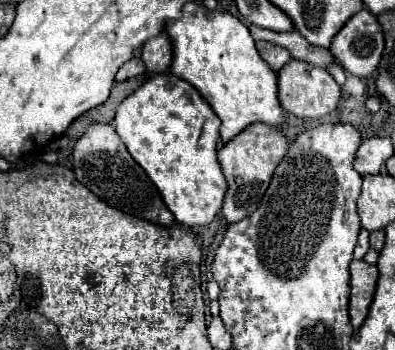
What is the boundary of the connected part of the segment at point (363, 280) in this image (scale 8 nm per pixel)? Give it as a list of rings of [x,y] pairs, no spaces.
[[[352,261],[350,263],[350,285],[352,285],[352,297],[350,297],[350,321],[354,329],[360,329],[360,325],[364,323],[372,297],[374,297],[374,289],[376,289],[376,281],[378,281],[378,269],[376,265],[362,261]]]

